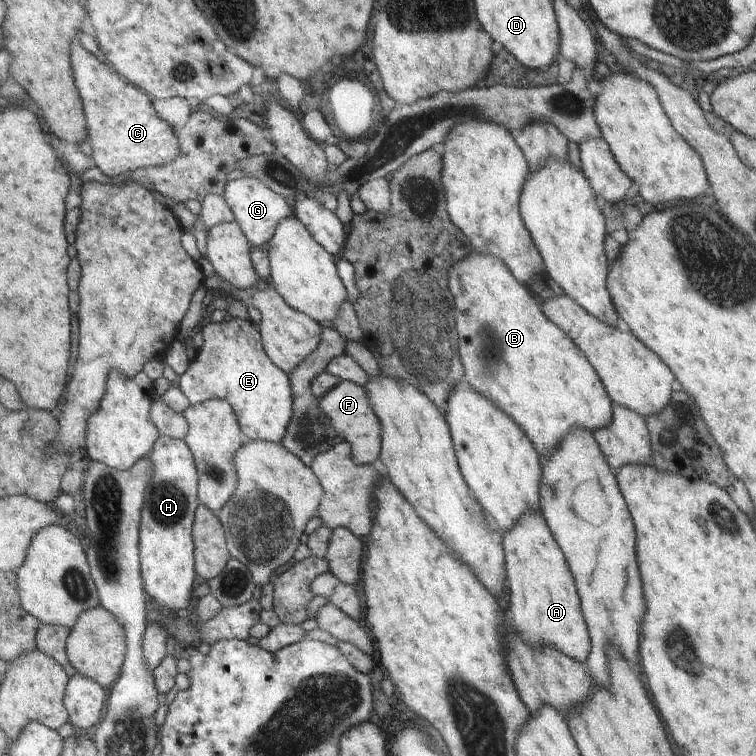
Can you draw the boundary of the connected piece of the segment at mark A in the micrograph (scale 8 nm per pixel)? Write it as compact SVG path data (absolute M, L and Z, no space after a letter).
M540 510L526 511L510 530L501 532L501 536L505 551L505 582L509 594L510 620L513 620L514 628L530 646L552 645L584 664L592 650L592 638L589 636L589 629L586 630L585 616L580 610L581 602L578 600L576 581L563 552L548 528L544 515Z

